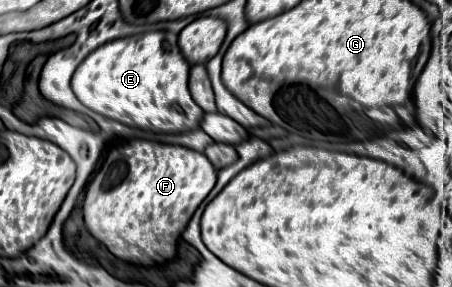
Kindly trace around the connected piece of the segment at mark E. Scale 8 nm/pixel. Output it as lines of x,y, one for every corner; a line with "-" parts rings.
151,30
99,46
75,70
71,88
87,108
107,118
151,132
179,134
199,128
203,120
203,110
189,94
187,76
189,64
179,52
177,34

